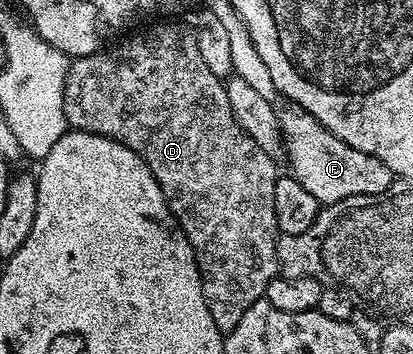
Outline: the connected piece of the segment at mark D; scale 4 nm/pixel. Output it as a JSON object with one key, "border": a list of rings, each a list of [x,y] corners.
{"border":[[[179,20],[160,22],[163,22],[160,26],[149,27],[147,34],[135,34],[112,50],[100,49],[68,65],[63,89],[65,120],[70,129],[111,138],[145,160],[172,216],[179,214],[177,220],[183,218],[181,229],[187,226],[184,232],[195,250],[209,316],[213,316],[213,324],[226,336],[237,328],[241,316],[249,312],[252,304],[266,295],[269,280],[280,273],[277,256],[280,232],[273,208],[277,162],[259,149],[245,128],[237,124],[233,108],[229,108],[226,85],[201,60],[194,29],[182,26]]]}

